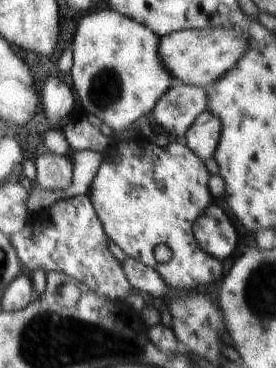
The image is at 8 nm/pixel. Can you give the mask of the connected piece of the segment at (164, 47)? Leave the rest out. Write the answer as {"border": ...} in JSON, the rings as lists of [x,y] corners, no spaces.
{"border":[[[205,28],[204,30],[181,30],[160,36],[156,55],[162,62],[163,69],[171,79],[179,80],[188,86],[206,88],[219,81],[226,71],[233,68],[241,56],[250,47],[250,39],[240,30],[231,28]]]}

